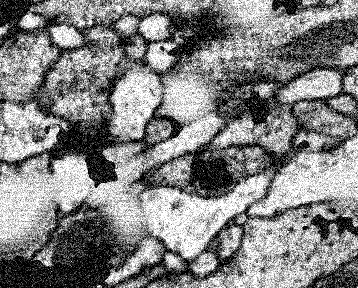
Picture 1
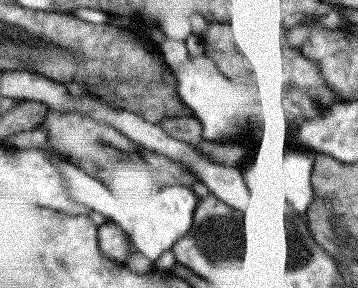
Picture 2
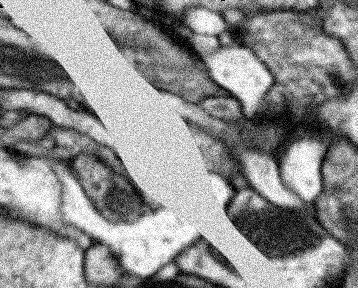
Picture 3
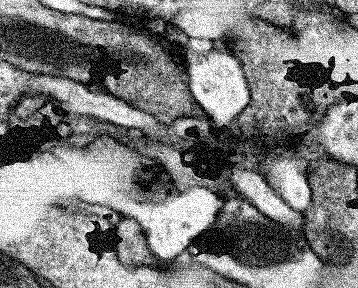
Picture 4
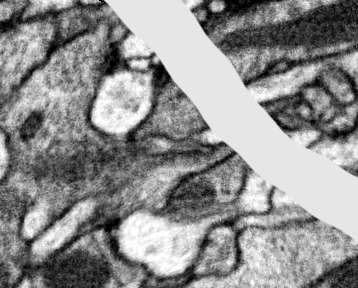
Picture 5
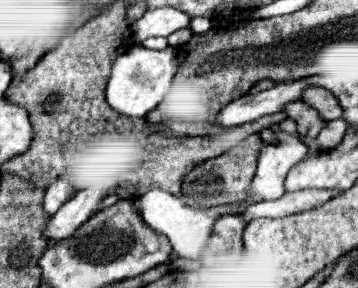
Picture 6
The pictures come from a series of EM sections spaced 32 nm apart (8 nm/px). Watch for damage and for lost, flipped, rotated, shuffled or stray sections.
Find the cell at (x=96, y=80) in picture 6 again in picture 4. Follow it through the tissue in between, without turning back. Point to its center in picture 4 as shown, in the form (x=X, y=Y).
(x=290, y=95)

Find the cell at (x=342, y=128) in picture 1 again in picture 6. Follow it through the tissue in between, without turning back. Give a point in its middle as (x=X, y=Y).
(x=307, y=123)

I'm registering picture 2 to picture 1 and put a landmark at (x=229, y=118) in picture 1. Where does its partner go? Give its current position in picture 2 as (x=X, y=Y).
(x=108, y=118)

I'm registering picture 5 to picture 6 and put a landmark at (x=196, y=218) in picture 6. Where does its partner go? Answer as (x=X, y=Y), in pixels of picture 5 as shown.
(x=184, y=232)

